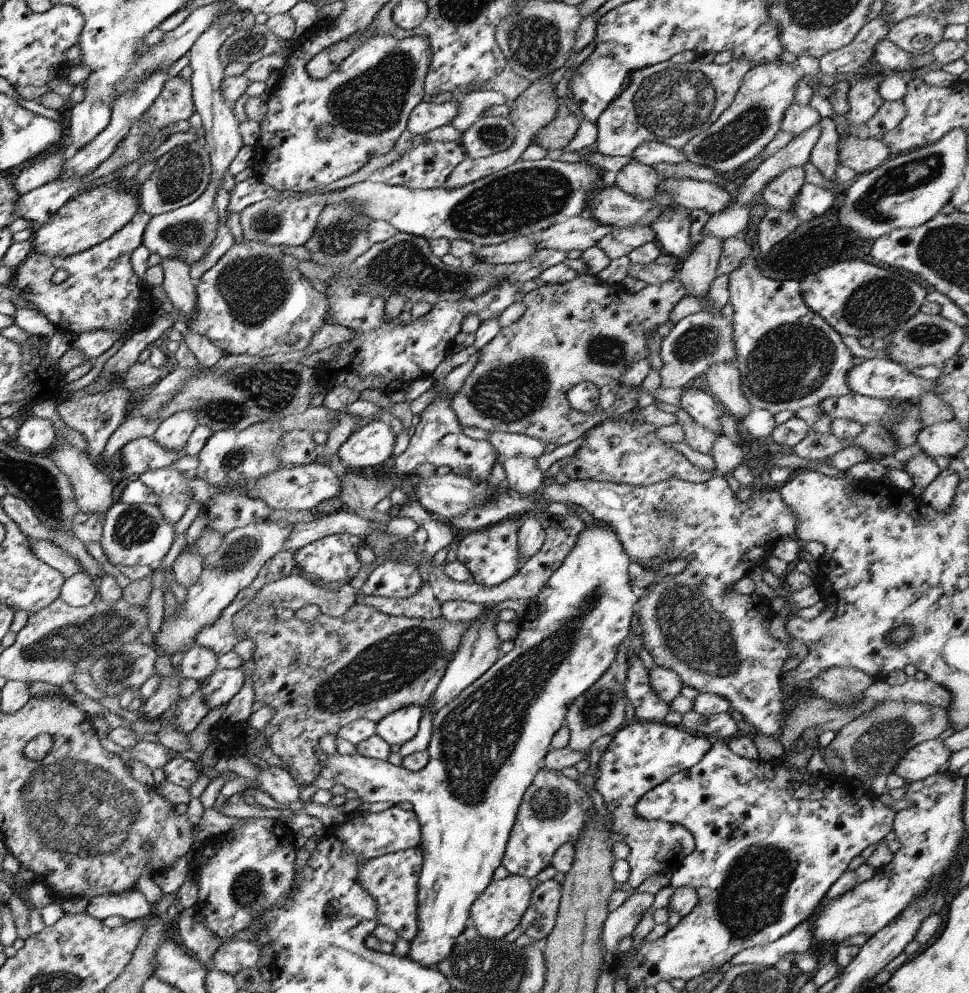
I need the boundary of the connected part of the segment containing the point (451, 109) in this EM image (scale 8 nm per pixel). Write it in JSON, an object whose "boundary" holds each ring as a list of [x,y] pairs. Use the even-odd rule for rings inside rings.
{"boundary":[[[455,97],[439,104],[421,101],[409,113],[406,129],[411,134],[425,135],[433,128],[443,126],[443,124],[449,125],[451,119],[455,118],[455,114],[457,114],[459,103],[460,99]]]}

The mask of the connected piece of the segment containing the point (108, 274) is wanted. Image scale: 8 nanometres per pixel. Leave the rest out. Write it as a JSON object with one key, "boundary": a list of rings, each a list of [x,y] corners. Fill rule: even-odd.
{"boundary":[[[143,209],[137,211],[116,233],[113,233],[107,240],[84,250],[83,252],[61,258],[48,257],[39,253],[27,253],[27,256],[16,266],[8,285],[19,293],[29,304],[37,308],[37,312],[47,317],[57,331],[70,332],[74,336],[82,332],[95,329],[107,329],[111,331],[117,340],[125,336],[129,331],[135,332],[151,323],[153,309],[159,307],[159,302],[153,300],[149,288],[141,284],[141,279],[133,272],[130,263],[129,250],[141,245],[142,232],[149,220],[149,215]],[[57,270],[65,270],[67,278],[59,284],[49,281],[50,276]]]}

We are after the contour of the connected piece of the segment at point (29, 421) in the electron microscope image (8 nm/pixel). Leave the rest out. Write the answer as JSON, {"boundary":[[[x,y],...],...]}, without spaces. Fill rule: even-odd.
{"boundary":[[[29,414],[19,422],[11,442],[23,446],[25,452],[41,455],[49,452],[55,439],[49,420]]]}

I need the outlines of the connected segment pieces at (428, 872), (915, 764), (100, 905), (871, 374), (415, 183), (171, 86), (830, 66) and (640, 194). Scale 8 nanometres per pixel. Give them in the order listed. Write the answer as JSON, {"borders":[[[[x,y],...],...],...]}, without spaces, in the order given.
{"borders":[[[[598,520],[590,526],[583,523],[583,526],[577,533],[574,547],[565,555],[557,570],[554,570],[548,580],[545,581],[544,587],[540,588],[537,596],[530,602],[530,606],[520,612],[517,620],[518,631],[513,640],[513,649],[504,654],[502,658],[497,659],[477,680],[474,680],[469,686],[459,692],[456,698],[445,703],[441,709],[437,709],[434,712],[429,744],[426,748],[428,761],[422,769],[410,771],[401,766],[394,766],[386,760],[370,759],[357,754],[335,755],[331,756],[331,758],[327,756],[321,757],[323,761],[325,760],[324,764],[328,766],[320,767],[322,775],[335,778],[336,784],[344,786],[349,791],[349,795],[359,798],[362,804],[377,801],[390,802],[393,805],[401,801],[412,804],[412,810],[416,814],[417,822],[420,823],[419,850],[422,854],[422,863],[416,884],[417,932],[408,942],[409,948],[405,956],[419,964],[419,966],[433,968],[451,954],[450,950],[453,945],[457,944],[456,939],[462,936],[465,922],[470,917],[468,913],[470,906],[492,881],[493,870],[500,865],[509,831],[514,826],[515,815],[517,814],[517,807],[521,802],[521,797],[524,790],[531,784],[535,773],[543,766],[544,756],[550,748],[550,740],[557,732],[557,729],[564,724],[565,713],[567,708],[569,708],[569,704],[582,692],[585,692],[599,678],[602,672],[614,667],[617,646],[627,636],[629,624],[631,624],[631,615],[635,613],[635,604],[638,600],[638,592],[634,591],[628,583],[629,579],[626,570],[631,560],[625,554],[615,531],[607,523]]],[[[929,739],[905,752],[891,773],[909,782],[923,780],[934,772],[945,770],[950,756],[940,739]]],[[[136,888],[120,893],[94,896],[89,902],[89,914],[97,920],[107,916],[121,916],[127,920],[147,915],[152,909],[143,894]]],[[[865,359],[846,374],[851,393],[876,399],[919,400],[921,392],[934,389],[932,380],[915,377],[909,369],[889,359]]],[[[423,141],[409,149],[402,156],[398,156],[389,166],[380,171],[382,182],[389,185],[399,185],[408,189],[434,189],[445,182],[447,175],[465,157],[464,150],[458,142],[454,141]]],[[[175,75],[164,82],[161,92],[140,119],[151,128],[159,129],[169,123],[186,120],[193,112],[190,81],[184,82]]],[[[877,15],[859,29],[847,46],[819,57],[818,70],[823,74],[837,74],[861,69],[870,60],[874,44],[884,38],[888,28],[884,17]]],[[[633,158],[619,172],[613,174],[612,181],[625,194],[642,201],[654,197],[660,182],[653,167],[639,164]]]]}

